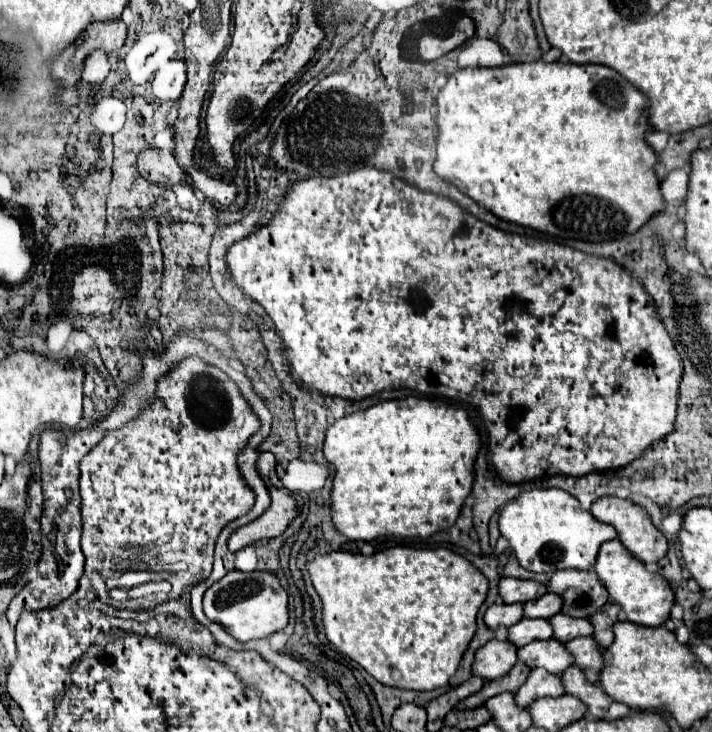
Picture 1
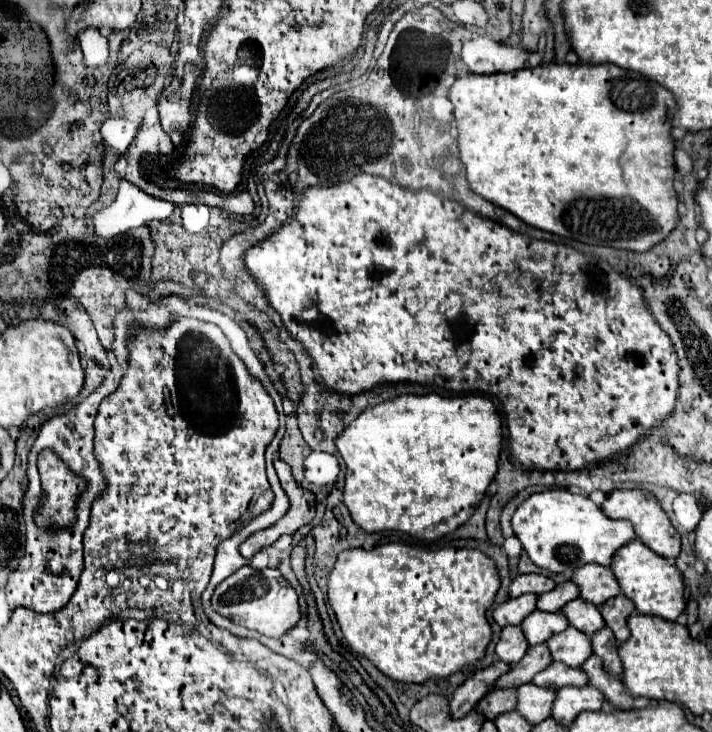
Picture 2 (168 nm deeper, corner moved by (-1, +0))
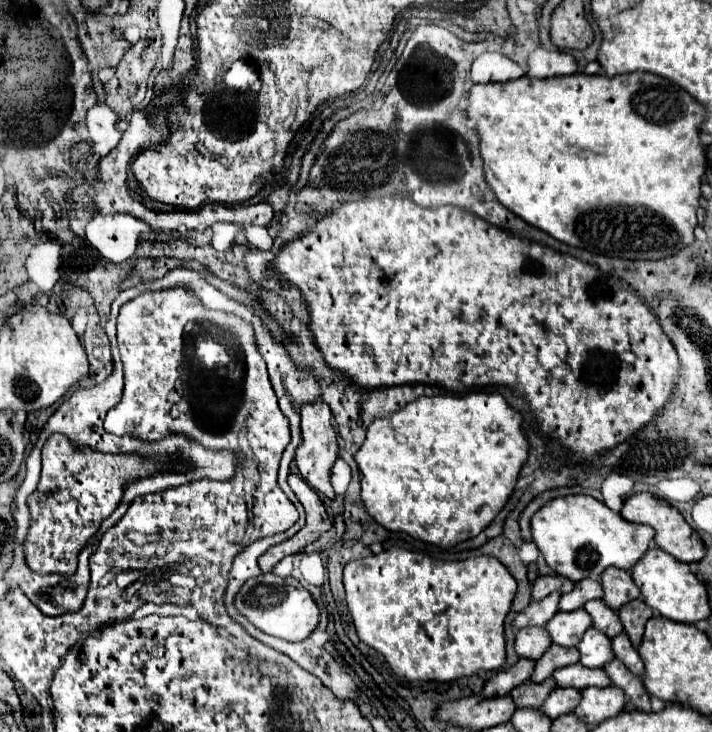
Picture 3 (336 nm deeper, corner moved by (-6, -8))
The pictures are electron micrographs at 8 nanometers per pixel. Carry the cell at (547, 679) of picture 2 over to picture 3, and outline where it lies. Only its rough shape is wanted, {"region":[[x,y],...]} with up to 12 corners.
{"region":[[582,664],[552,674],[558,688],[608,686],[602,668]]}

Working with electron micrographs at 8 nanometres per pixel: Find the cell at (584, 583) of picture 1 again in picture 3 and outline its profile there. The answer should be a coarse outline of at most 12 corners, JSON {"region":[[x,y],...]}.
{"region":[[608,568],[600,576],[602,602],[618,610],[640,596],[630,570]]}

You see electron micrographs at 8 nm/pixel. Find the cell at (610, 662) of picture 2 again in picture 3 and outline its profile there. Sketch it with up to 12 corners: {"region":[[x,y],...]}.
{"region":[[628,636],[612,638],[612,652],[632,674],[642,676],[644,664]]}

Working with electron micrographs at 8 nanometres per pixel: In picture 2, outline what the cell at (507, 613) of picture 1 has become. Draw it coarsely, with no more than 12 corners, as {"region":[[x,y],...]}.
{"region":[[537,596],[511,598],[493,610],[499,626],[521,624],[537,608]]}

